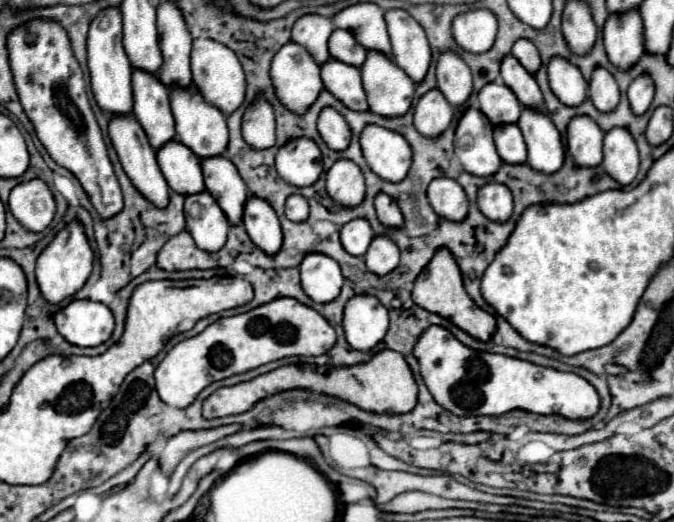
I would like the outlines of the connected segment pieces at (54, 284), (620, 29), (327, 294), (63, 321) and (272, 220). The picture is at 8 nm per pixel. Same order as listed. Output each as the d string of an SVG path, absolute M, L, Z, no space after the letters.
M70 222L62 232L56 234L56 238L38 256L36 282L38 282L38 288L40 288L42 296L50 304L60 304L64 298L74 296L84 286L86 278L90 276L92 262L94 262L94 254L90 250L84 228L78 222Z
M624 12L622 16L610 14L604 24L604 48L610 64L618 70L630 70L640 56L642 48L642 18L638 12Z
M308 254L300 264L300 278L304 292L318 304L334 300L344 284L338 262L326 254Z
M74 300L54 316L58 332L76 346L98 346L112 336L114 316L106 304Z
M250 198L244 208L244 226L252 242L266 252L268 256L274 256L282 248L282 230L276 212L266 204L262 198Z

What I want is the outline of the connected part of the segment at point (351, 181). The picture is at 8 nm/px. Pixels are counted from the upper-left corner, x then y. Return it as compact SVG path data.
M338 160L326 174L326 192L342 208L358 206L366 196L364 176L350 160Z

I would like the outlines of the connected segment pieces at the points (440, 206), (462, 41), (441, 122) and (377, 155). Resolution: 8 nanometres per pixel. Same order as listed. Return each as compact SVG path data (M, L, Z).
M442 176L442 178L436 178L430 182L428 200L430 200L430 206L434 208L434 212L446 220L462 222L468 216L466 192L456 180L452 180L448 176Z
M470 10L466 14L458 14L452 22L452 36L456 44L474 54L482 54L492 48L496 30L498 22L490 10Z
M430 90L420 98L414 110L414 128L422 136L440 136L452 122L454 110L440 90Z
M370 124L360 134L360 146L370 170L376 176L390 182L402 182L406 178L412 162L412 150L404 136Z

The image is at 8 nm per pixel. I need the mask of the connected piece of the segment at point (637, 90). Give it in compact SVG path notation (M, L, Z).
M640 76L630 84L628 102L636 116L644 114L650 108L652 98L654 98L654 82L650 80L650 76Z

